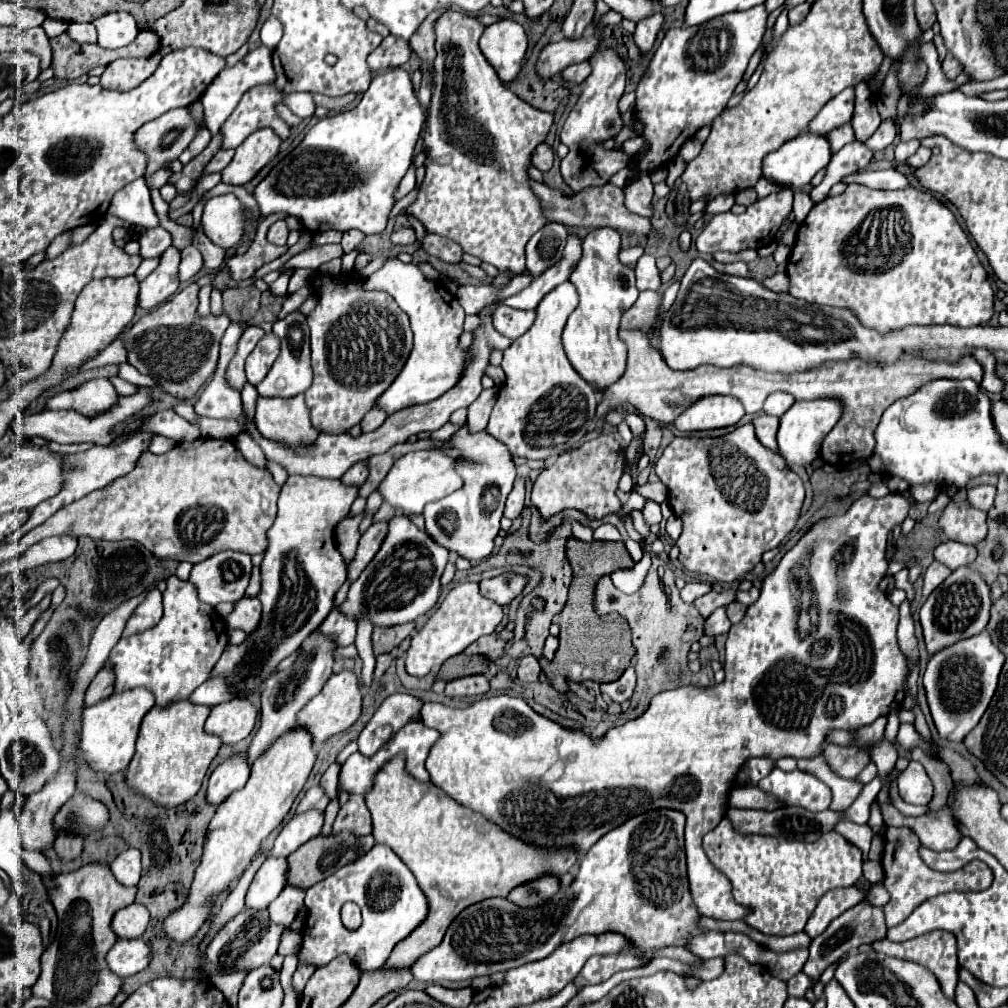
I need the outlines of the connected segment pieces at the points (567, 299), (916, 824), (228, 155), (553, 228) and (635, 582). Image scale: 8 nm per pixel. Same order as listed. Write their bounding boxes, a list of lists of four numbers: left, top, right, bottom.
[[487,281,597,459],[881,805,961,851],[203,149,233,175],[527,223,565,277],[611,539,651,594]]

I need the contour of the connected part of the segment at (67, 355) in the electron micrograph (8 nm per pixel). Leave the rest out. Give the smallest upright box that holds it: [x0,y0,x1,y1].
[15,275,139,409]

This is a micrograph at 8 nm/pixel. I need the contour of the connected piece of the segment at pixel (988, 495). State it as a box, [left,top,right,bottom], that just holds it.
[967,485,995,513]

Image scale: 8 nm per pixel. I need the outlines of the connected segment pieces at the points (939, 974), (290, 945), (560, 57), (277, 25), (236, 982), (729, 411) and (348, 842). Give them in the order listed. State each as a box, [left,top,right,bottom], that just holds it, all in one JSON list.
[[871,931,957,999],[278,928,302,957],[537,33,599,79],[260,15,283,50],[211,971,245,1007],[675,395,745,431],[287,833,355,887]]

